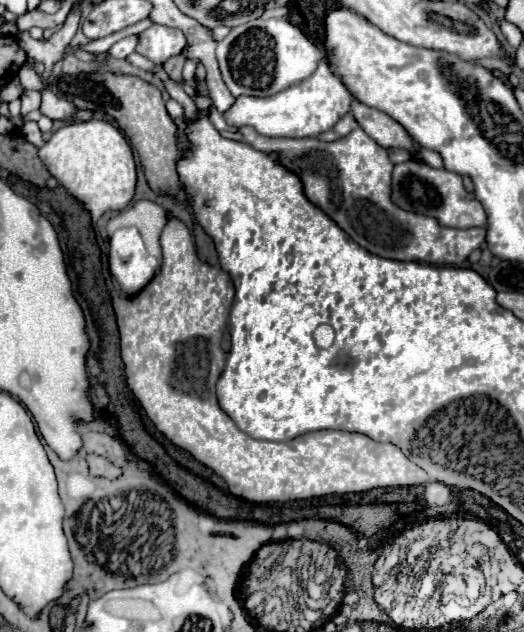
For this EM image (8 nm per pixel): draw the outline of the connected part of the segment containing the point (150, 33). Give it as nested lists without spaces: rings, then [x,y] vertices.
[[[152,24],[138,36],[136,52],[152,60],[154,64],[164,64],[170,56],[176,56],[186,46],[186,38],[180,30],[162,24]]]

